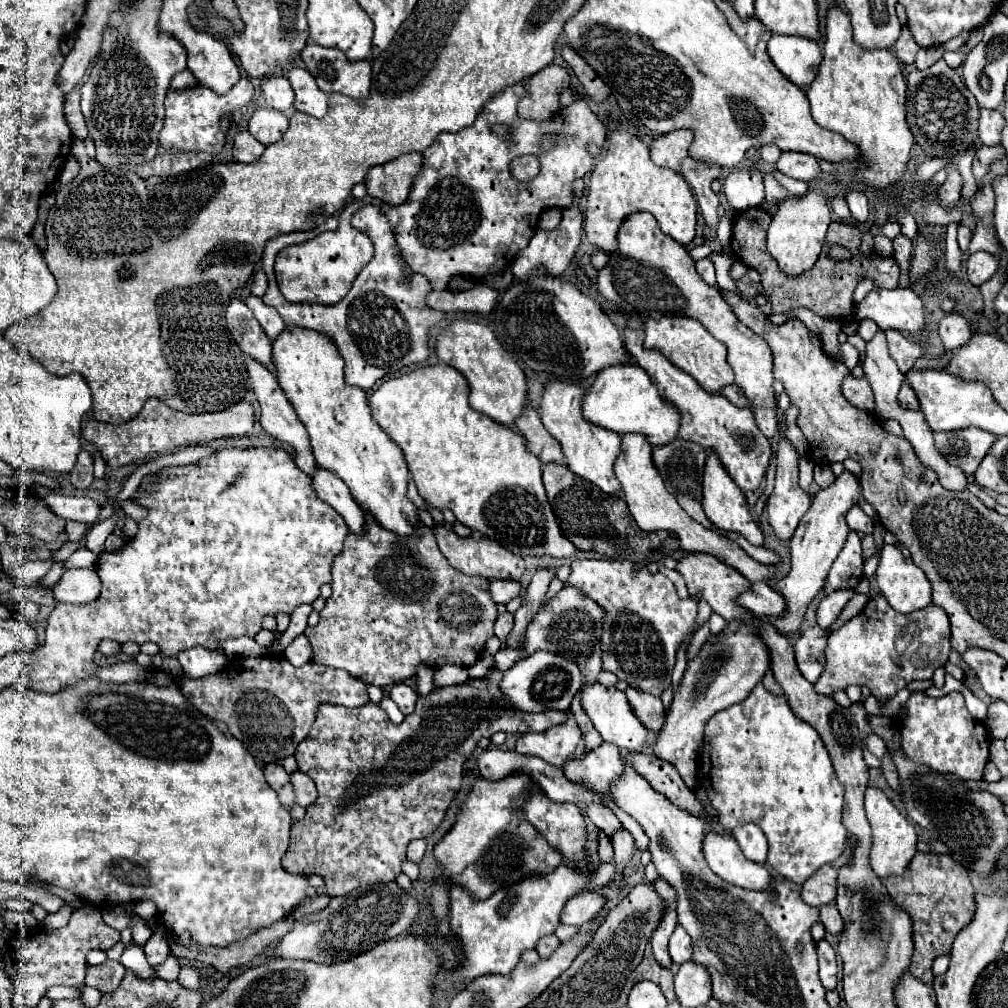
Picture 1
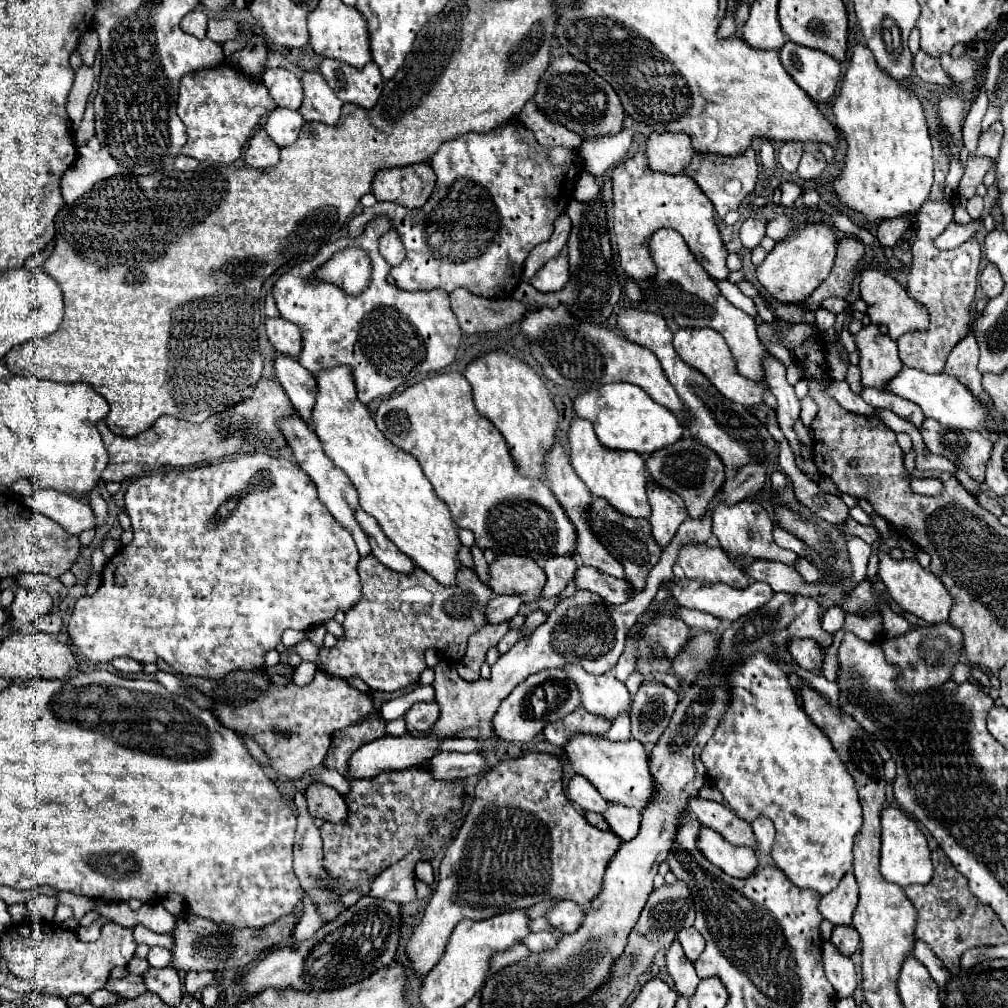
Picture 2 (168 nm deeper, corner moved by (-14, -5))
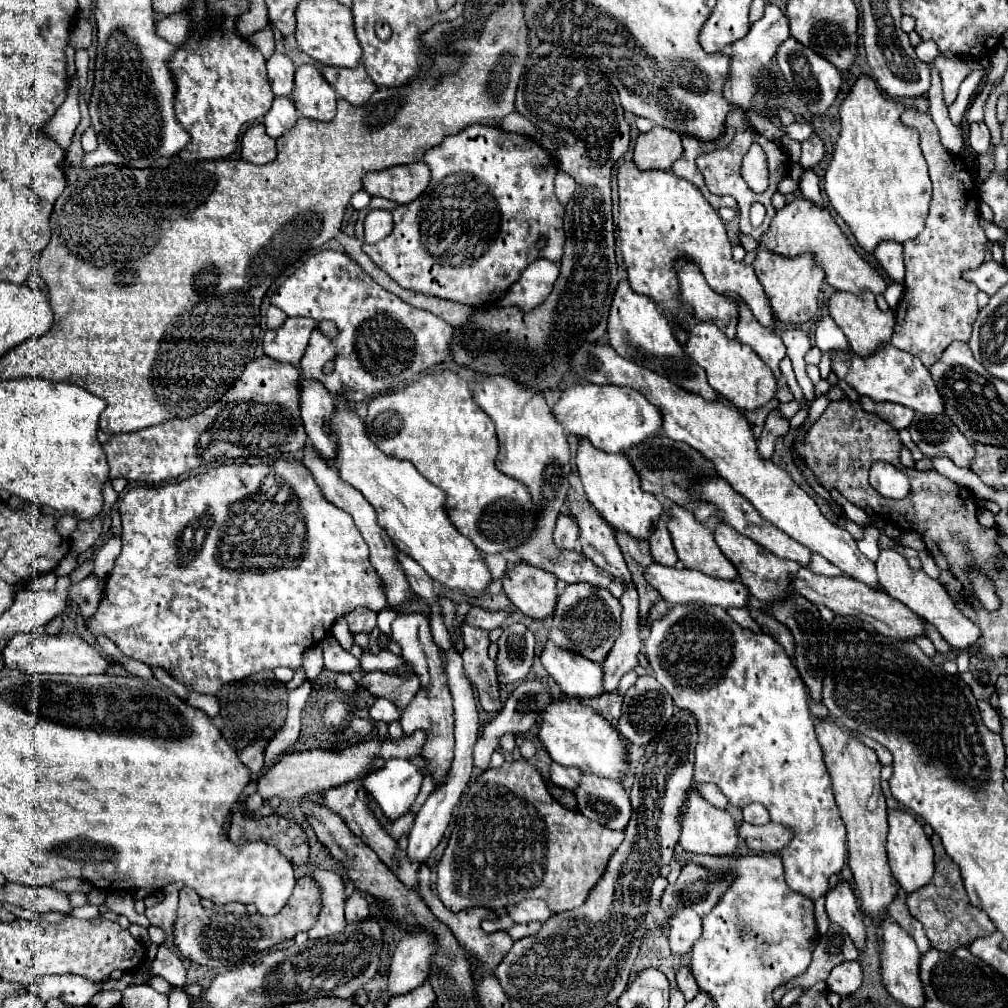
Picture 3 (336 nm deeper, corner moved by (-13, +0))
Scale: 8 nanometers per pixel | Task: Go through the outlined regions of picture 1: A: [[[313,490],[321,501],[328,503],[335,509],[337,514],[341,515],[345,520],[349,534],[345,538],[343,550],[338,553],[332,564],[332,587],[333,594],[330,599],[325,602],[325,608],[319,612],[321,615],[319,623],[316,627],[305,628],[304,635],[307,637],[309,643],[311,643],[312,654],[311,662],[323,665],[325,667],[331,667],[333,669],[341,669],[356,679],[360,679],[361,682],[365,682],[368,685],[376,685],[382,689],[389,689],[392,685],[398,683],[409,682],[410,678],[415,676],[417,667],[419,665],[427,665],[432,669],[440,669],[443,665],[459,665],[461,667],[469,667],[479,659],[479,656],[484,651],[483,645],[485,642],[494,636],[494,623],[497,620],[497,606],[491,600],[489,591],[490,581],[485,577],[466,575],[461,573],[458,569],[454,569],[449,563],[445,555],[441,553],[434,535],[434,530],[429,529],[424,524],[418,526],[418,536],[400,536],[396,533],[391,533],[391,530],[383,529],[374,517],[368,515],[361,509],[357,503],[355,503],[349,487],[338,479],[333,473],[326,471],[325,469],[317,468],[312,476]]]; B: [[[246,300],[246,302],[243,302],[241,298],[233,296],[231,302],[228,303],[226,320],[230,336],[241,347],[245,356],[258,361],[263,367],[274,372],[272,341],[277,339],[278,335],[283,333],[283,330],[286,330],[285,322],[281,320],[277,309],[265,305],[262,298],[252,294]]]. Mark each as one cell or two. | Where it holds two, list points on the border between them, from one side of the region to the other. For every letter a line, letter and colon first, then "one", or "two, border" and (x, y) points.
A: two, border (365, 513), (363, 515), (363, 532), (361, 534), (349, 532)
B: two, border (246, 302), (246, 306), (271, 342)

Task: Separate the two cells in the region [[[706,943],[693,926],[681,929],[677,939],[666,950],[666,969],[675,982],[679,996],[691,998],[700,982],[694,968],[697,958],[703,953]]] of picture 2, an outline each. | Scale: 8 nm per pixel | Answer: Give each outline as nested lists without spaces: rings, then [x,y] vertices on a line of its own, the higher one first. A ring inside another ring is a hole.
[[[690,926],[681,929],[677,934],[677,939],[681,942],[687,959],[689,959],[690,962],[695,963],[706,946],[703,936],[697,932],[696,928]]]
[[[678,939],[672,942],[666,952],[666,969],[669,976],[673,978],[673,982],[675,982],[674,989],[678,992],[679,996],[691,998],[700,982],[694,968],[694,963],[687,959],[681,942]]]

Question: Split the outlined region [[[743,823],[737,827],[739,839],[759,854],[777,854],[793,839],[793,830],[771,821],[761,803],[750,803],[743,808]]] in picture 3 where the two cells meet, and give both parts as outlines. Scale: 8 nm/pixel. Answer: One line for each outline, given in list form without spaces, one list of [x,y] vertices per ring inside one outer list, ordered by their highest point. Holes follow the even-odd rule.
[[[750,803],[743,808],[743,821],[750,825],[762,826],[770,822],[769,813],[761,803]]]
[[[771,820],[762,826],[743,822],[737,827],[737,834],[748,848],[759,854],[777,854],[793,839],[793,830]]]

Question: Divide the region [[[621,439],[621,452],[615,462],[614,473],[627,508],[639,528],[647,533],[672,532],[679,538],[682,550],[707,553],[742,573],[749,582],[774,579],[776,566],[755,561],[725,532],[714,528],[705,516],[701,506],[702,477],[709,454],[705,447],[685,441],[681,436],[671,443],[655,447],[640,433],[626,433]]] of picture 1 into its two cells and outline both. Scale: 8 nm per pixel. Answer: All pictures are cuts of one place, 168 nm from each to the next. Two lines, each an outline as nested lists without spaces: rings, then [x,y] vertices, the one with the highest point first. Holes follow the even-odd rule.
[[[626,433],[621,436],[621,452],[614,465],[614,473],[622,488],[622,497],[636,524],[643,531],[668,531],[676,534],[680,540],[681,549],[688,552],[702,552],[721,560],[728,567],[742,573],[749,582],[768,582],[774,579],[776,566],[763,565],[750,557],[735,541],[716,528],[706,528],[691,519],[679,506],[675,496],[671,495],[659,471],[652,460],[652,445],[640,433]]]
[[[681,436],[666,445],[652,447],[653,463],[659,471],[667,491],[675,496],[679,506],[684,509],[691,519],[697,521],[703,527],[714,528],[714,525],[705,516],[701,506],[702,477],[708,454],[709,451],[705,447],[698,445],[698,443],[692,443],[692,441],[685,441]]]

